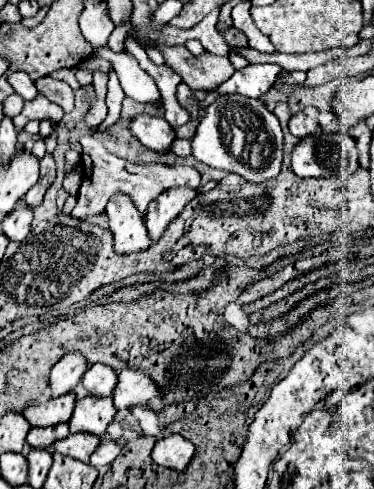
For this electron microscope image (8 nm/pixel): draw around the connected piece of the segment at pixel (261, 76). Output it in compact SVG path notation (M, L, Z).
M278 64L246 66L242 70L236 70L232 78L228 78L218 90L208 93L206 100L200 101L199 117L204 116L206 106L212 104L218 96L236 93L248 98L260 98L264 92L268 92L274 86L280 70L282 68Z

